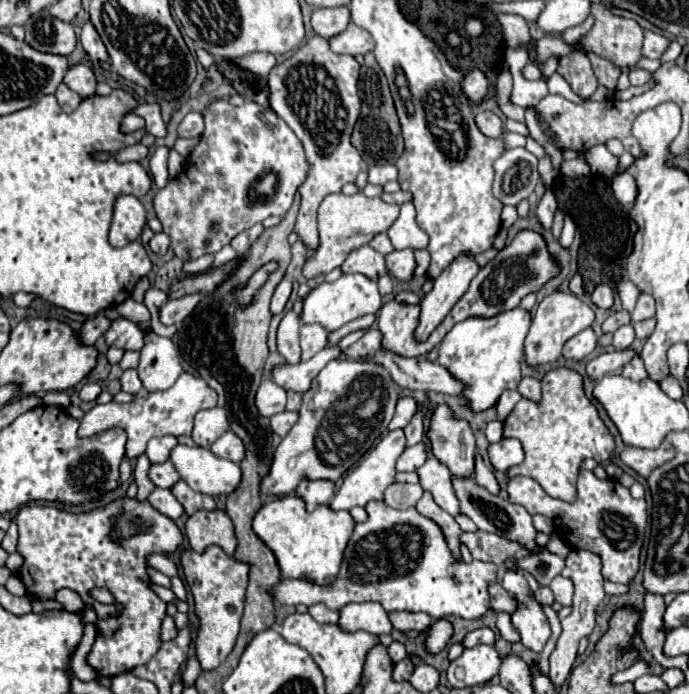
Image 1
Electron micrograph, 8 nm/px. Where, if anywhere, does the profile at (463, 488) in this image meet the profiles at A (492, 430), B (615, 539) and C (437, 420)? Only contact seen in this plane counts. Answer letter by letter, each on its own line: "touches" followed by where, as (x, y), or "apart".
A: apart
B: touches (520, 505)
C: touches (461, 477)

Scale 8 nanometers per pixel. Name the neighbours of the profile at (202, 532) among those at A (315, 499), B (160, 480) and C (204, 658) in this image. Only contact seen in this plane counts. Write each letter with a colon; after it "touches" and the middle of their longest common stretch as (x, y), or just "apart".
A: apart
B: apart
C: touches (212, 545)

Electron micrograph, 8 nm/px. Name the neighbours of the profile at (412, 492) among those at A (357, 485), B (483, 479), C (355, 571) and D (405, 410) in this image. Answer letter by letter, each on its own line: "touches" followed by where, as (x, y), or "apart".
A: touches (385, 490)
B: apart
C: touches (397, 508)
D: apart

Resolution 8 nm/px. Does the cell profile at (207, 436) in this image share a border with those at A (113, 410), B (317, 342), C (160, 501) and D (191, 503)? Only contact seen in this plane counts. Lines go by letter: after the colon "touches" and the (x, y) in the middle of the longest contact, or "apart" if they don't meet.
A: touches (196, 413)
B: apart
C: apart
D: apart

